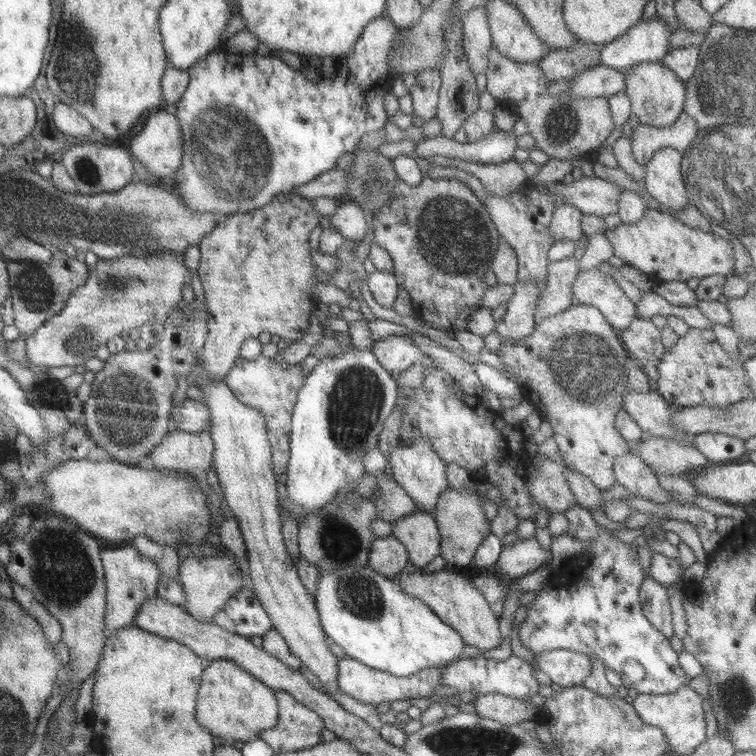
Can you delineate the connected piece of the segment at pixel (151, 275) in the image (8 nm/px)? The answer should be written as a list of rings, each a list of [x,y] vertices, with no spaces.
[[[153,253],[144,257],[133,255],[120,256],[113,260],[100,259],[90,267],[90,276],[84,285],[79,286],[73,296],[66,302],[58,315],[50,318],[36,332],[24,336],[26,358],[34,366],[58,368],[58,366],[78,366],[85,359],[95,356],[95,349],[107,344],[112,337],[126,336],[132,328],[140,328],[146,322],[158,320],[163,322],[172,310],[180,308],[182,288],[192,284],[197,271],[184,265],[185,254]]]

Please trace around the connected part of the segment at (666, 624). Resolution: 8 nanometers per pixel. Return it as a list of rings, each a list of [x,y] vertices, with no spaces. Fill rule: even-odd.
[[[646,577],[641,585],[640,599],[642,600],[643,611],[650,614],[650,622],[658,626],[662,634],[674,634],[672,630],[672,612],[670,612],[670,598],[666,585],[656,581],[652,577]]]

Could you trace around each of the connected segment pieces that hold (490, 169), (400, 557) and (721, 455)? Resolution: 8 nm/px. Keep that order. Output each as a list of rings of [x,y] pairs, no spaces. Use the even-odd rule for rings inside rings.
[[[445,157],[443,158],[443,164],[476,176],[494,196],[505,196],[508,192],[514,192],[528,180],[520,163],[514,158],[500,164],[480,164],[466,162],[460,160],[460,158]]]
[[[393,537],[375,538],[370,544],[368,558],[367,564],[389,579],[397,578],[398,574],[411,569],[406,545]]]
[[[724,433],[697,434],[693,436],[693,444],[709,459],[710,465],[732,462],[748,453],[745,440]]]

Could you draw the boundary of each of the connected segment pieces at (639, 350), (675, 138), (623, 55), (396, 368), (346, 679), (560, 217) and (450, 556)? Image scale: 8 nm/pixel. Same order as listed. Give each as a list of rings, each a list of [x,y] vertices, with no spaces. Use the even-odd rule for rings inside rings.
[[[638,317],[632,325],[618,333],[625,342],[626,350],[641,367],[645,364],[658,366],[665,356],[664,352],[670,350],[670,347],[664,348],[664,342],[660,342],[660,328],[656,328],[650,319]]]
[[[686,110],[672,125],[656,128],[640,124],[631,136],[632,154],[639,164],[645,166],[658,149],[668,147],[685,151],[698,137],[700,129],[697,120],[691,118]]]
[[[657,14],[650,20],[634,26],[617,40],[602,45],[600,64],[623,70],[646,62],[661,63],[670,52],[669,38],[673,32],[659,20]]]
[[[408,336],[382,337],[374,342],[372,351],[395,380],[401,372],[408,370],[416,362],[421,362],[425,370],[430,370],[435,364],[428,354],[424,354],[420,344]]]
[[[348,656],[338,660],[338,680],[337,686],[348,696],[360,700],[366,704],[378,706],[380,702],[392,703],[394,700],[407,700],[410,698],[431,698],[434,688],[442,686],[442,670],[449,664],[440,667],[430,667],[418,671],[410,677],[398,677],[386,671],[376,670],[374,667],[366,666],[365,663],[358,662]]]
[[[566,202],[558,204],[553,212],[553,220],[550,221],[550,234],[554,236],[554,243],[558,240],[572,240],[578,242],[583,236],[580,219],[582,214],[576,206],[570,206]]]
[[[448,488],[439,499],[434,519],[437,520],[442,536],[440,550],[442,558],[445,558],[448,564],[455,564],[467,569],[474,560],[478,546],[490,534],[489,522],[484,516],[479,496],[473,492],[470,494],[470,491],[464,489]]]

